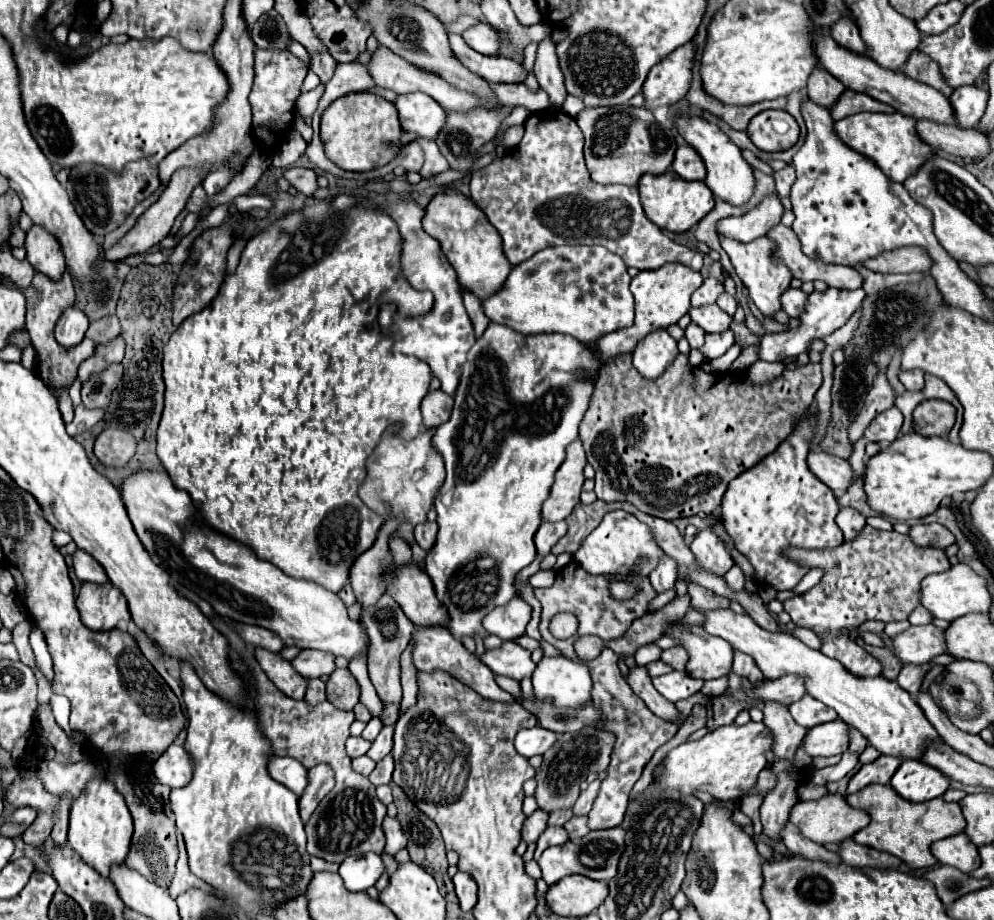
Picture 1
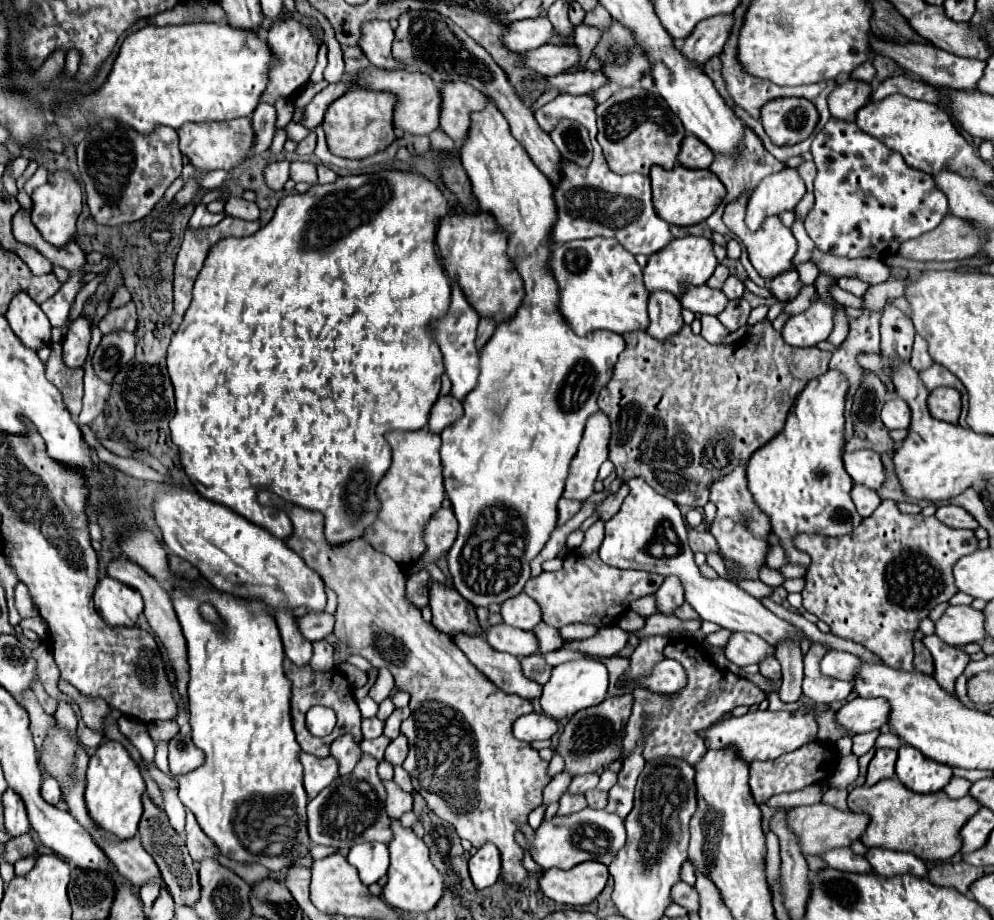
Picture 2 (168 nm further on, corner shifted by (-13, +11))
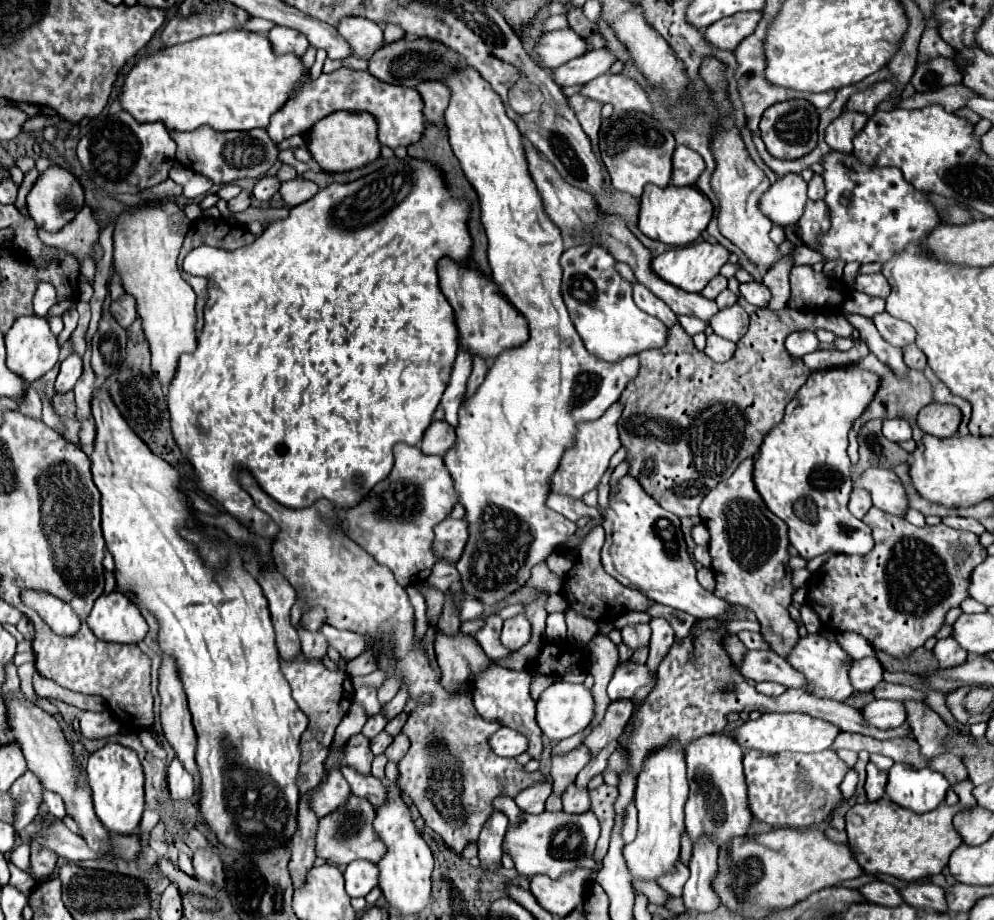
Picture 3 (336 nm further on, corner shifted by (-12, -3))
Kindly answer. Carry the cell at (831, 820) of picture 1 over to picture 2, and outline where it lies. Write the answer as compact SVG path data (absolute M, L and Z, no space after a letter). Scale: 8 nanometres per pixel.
M815 803L815 805L803 805L803 807L789 809L787 823L799 835L799 843L801 843L803 853L819 855L823 849L851 845L855 839L859 839L863 829L869 825L869 815L855 813L851 809L841 811L841 809L831 807L827 803Z

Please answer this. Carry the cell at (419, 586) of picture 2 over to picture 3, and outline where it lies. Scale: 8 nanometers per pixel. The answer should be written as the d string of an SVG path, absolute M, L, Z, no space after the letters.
M438 561L432 569L432 575L428 577L428 583L432 587L438 587L440 591L450 589L450 585L458 583L458 581L460 581L460 575L458 575L454 561Z

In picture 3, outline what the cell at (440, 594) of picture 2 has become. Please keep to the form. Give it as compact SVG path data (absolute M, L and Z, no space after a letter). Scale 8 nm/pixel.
M438 631L434 647L442 671L440 683L446 691L458 689L460 683L470 683L474 675L478 677L490 665L490 659L482 651L482 647L472 637L462 633L448 637Z

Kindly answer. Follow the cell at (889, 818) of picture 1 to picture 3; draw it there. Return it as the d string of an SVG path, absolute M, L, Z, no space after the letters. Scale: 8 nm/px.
M970 779L958 781L954 785L956 795L960 797L958 805L950 807L942 803L934 811L922 815L910 809L902 809L886 797L874 803L856 803L845 815L848 843L854 853L854 859L866 873L892 875L902 881L916 881L940 873L948 865L952 851L962 843L962 837L954 831L952 817L960 809L976 805L972 789L974 785Z

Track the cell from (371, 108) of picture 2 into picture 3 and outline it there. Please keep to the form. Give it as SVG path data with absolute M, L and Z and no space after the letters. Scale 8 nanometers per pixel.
M332 113L320 119L306 135L306 147L312 159L326 173L344 173L380 157L380 143L376 137L378 125L372 115L366 113Z

